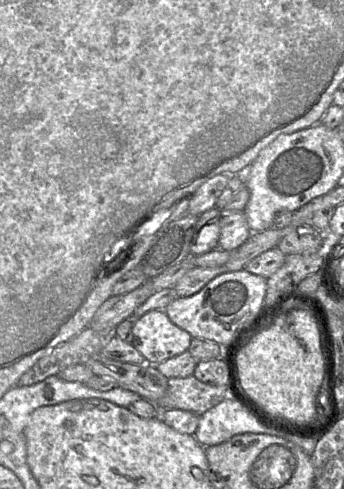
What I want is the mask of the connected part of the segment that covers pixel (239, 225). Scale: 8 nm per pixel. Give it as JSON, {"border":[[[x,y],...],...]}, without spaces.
{"border":[[[244,211],[223,212],[217,249],[236,251],[251,233]]]}

